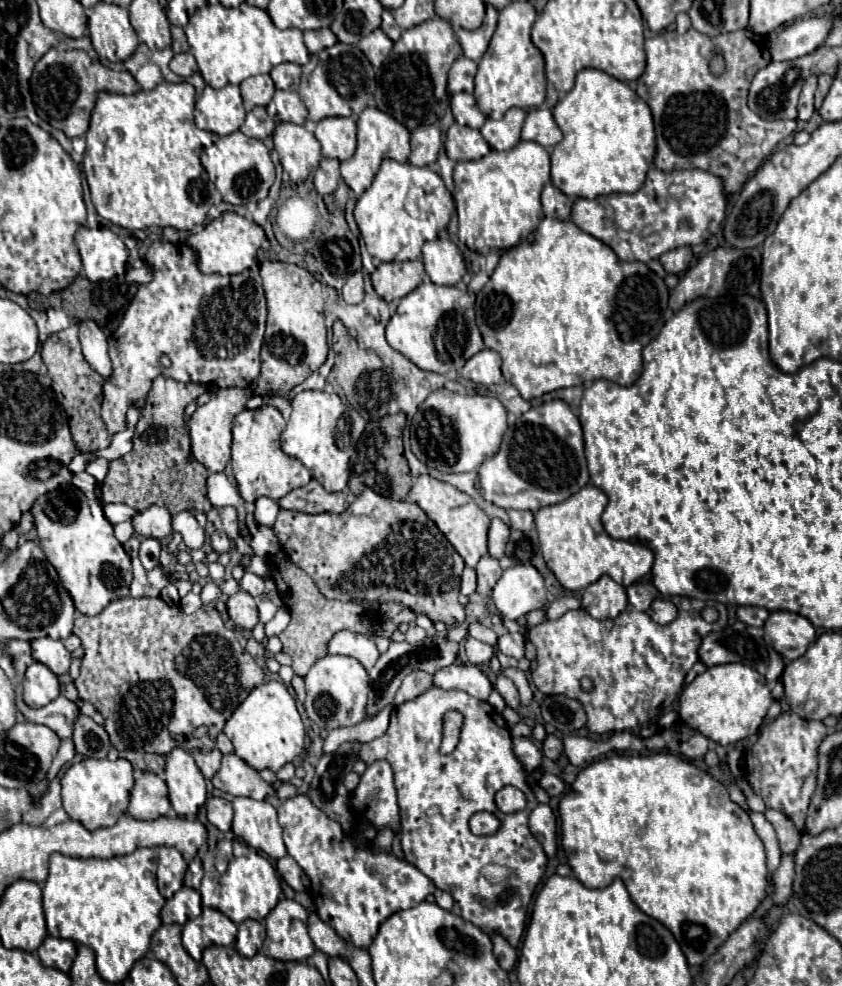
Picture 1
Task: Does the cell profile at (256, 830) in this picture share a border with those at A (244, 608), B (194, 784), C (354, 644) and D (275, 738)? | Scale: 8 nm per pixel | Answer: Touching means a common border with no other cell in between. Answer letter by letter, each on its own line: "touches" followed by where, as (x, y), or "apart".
A: apart
B: apart
C: apart
D: apart

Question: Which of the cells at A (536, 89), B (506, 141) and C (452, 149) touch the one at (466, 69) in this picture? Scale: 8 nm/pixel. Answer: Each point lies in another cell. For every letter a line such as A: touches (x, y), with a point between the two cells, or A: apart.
A: touches (474, 78)
B: apart
C: apart

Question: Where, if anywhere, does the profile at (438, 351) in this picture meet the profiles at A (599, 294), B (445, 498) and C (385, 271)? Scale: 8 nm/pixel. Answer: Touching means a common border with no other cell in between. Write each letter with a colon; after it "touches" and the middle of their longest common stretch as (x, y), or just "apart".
A: touches (475, 321)
B: apart
C: touches (412, 290)

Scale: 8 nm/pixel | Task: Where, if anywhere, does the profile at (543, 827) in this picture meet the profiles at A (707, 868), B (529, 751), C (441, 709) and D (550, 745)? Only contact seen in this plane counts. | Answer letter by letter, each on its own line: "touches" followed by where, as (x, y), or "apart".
A: touches (558, 821)
B: apart
C: touches (533, 833)
D: apart

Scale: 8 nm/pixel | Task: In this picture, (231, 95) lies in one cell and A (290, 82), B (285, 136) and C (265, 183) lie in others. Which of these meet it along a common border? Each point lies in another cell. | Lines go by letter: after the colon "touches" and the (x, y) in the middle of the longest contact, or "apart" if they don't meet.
A: apart
B: apart
C: touches (232, 132)

